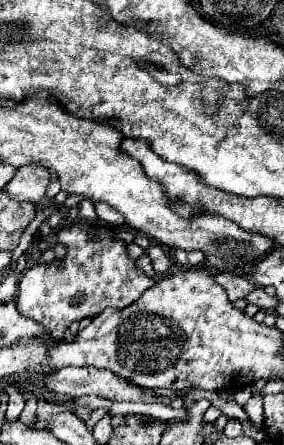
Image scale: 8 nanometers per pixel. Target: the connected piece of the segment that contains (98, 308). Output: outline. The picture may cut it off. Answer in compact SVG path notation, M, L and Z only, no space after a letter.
M73 221L71 225L63 227L59 231L59 241L69 247L67 255L61 261L51 261L51 263L37 263L33 265L23 279L19 281L19 293L17 293L17 311L41 325L45 325L55 339L63 339L65 331L73 321L81 319L93 319L97 317L105 307L115 307L115 309L125 309L127 305L135 303L145 289L149 289L155 283L155 277L147 277L145 273L137 271L133 265L133 259L127 257L125 243L115 239L109 231L107 225L93 225L89 221Z

